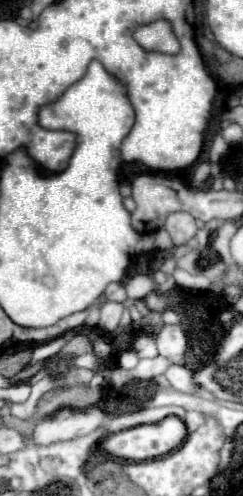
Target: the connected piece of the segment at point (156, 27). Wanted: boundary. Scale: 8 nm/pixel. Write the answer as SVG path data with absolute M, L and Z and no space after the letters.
M154 20L150 24L142 24L134 32L134 40L146 52L162 52L162 54L178 54L180 42L168 20Z

